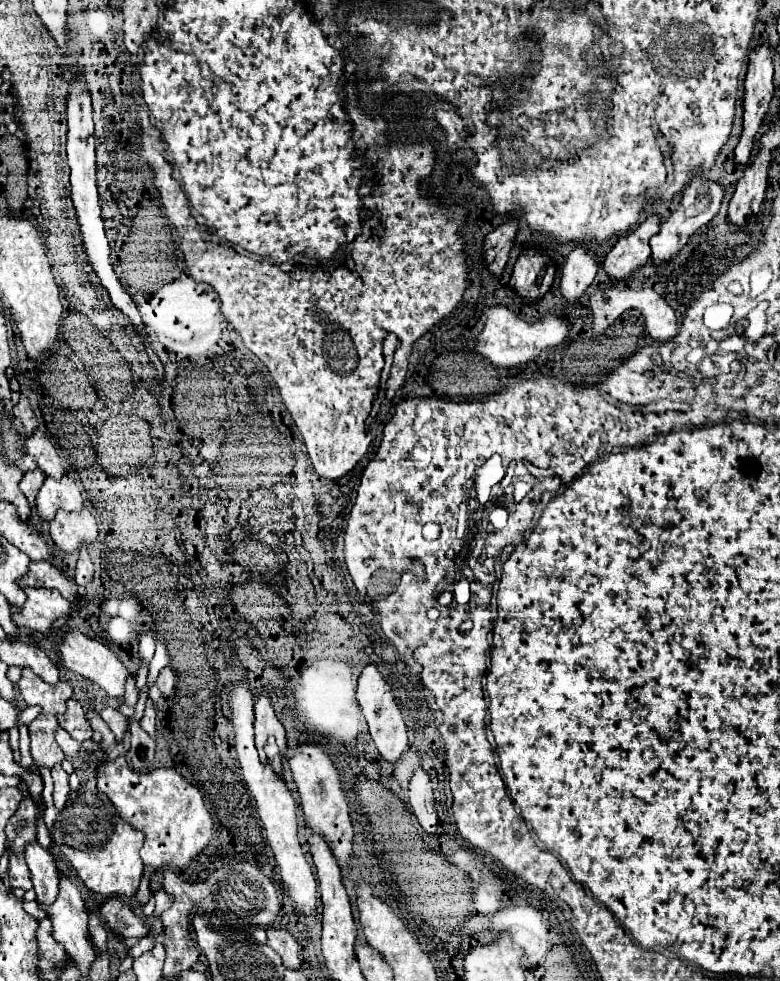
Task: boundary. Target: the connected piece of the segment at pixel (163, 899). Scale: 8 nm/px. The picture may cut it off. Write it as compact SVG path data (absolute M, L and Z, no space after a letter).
M159 889L157 893L155 893L155 899L157 899L157 907L155 907L155 915L159 917L167 907L170 907L172 905L172 899L167 894L165 889Z

